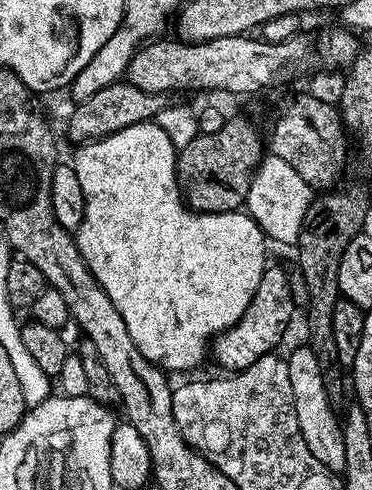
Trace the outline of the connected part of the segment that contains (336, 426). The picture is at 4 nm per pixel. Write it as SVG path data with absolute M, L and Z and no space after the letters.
M303 345L298 347L292 355L287 355L286 358L288 371L290 372L290 388L294 388L298 428L302 432L302 440L306 440L306 448L310 448L310 452L314 452L317 460L327 470L340 472L343 471L346 464L342 422L328 398L322 368L318 364L318 356L312 350L311 345Z

